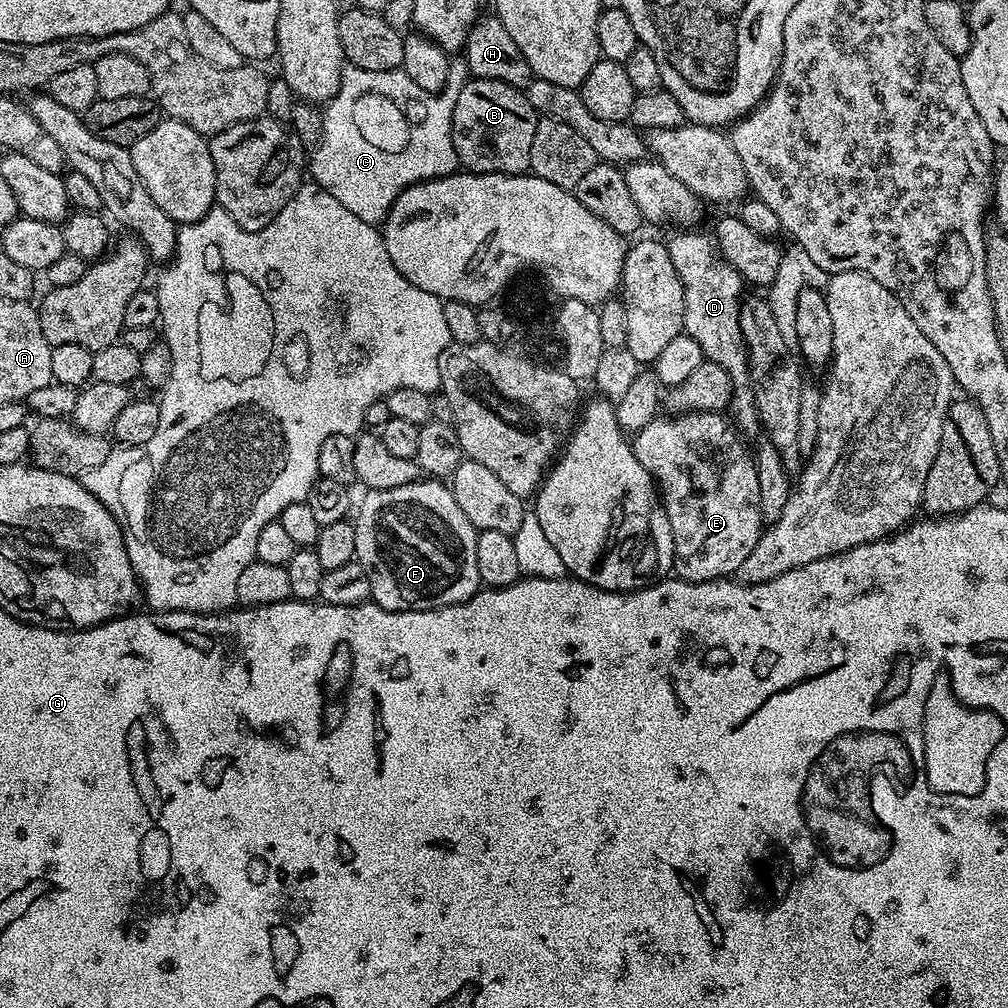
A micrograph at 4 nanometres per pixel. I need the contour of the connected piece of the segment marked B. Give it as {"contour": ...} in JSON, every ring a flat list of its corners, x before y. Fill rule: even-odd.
{"contour":[[470,78,462,86,452,111,454,150,467,171,522,176,530,169,530,145,538,122,534,106,521,89,497,80]]}

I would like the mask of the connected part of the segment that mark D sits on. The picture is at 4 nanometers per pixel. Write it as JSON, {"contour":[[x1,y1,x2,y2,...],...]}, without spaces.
{"contour":[[680,230,677,236,667,237,670,262,678,270,684,287,683,335,694,338,702,346,705,360,722,366,732,379,732,402,730,416,741,433,761,431,760,415,756,412,756,399,748,374,748,348,740,325,740,305,745,295,745,280,738,270,721,258,716,250,715,239,700,230]]}

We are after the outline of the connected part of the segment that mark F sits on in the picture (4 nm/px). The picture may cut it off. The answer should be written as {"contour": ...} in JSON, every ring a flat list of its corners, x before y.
{"contour":[[421,478,410,482,406,486,394,486,394,490,369,491,368,497,364,501,359,501,358,511,354,516,356,526,356,558,366,570,366,578,370,578,370,600,371,603,382,606,382,610,394,610,395,612,409,612,410,610,434,610,442,606,454,606,455,604,464,604,470,597,478,591,481,591,482,585,480,575,478,574,478,561,474,555,474,546,476,545,476,534,478,529,462,514,462,509,458,507,458,502,454,502,452,489,447,483,441,482,435,478]]}

